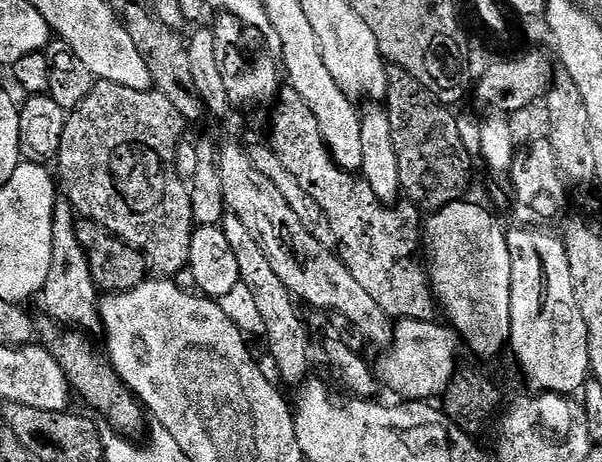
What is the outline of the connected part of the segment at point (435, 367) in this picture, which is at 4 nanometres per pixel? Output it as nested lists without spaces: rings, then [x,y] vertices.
[[[400,320],[394,325],[391,353],[377,364],[377,376],[384,389],[392,388],[396,397],[407,402],[427,402],[431,395],[446,385],[455,368],[455,342],[457,336],[450,327],[442,328],[439,322]]]

